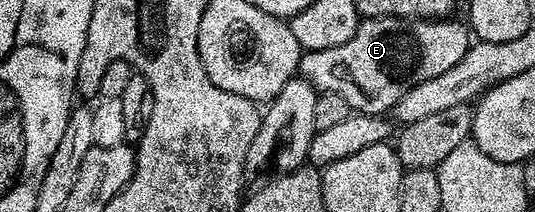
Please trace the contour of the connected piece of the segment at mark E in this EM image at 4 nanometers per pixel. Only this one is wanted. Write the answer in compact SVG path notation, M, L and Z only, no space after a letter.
M367 18L358 23L356 36L337 48L308 50L302 55L301 77L308 79L319 92L344 96L351 111L381 114L394 106L416 84L448 72L466 55L472 34L455 20L424 18Z

